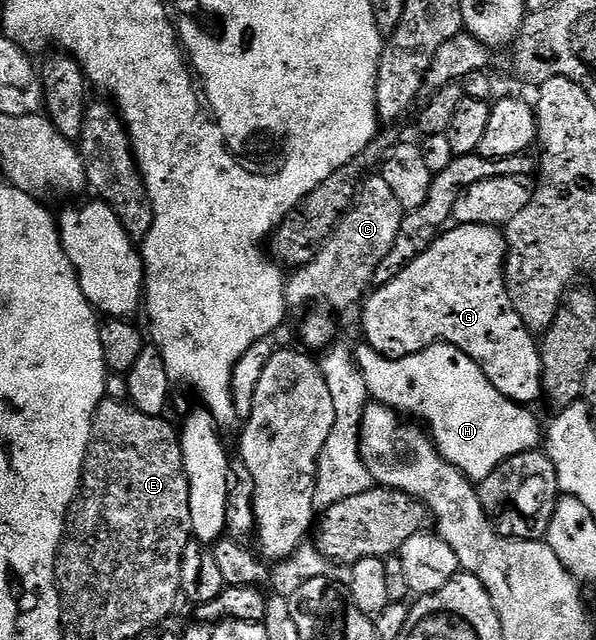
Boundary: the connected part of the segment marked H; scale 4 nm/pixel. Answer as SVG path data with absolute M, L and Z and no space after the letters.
M439 341L406 358L385 358L368 344L361 344L356 347L355 353L370 395L402 416L414 414L415 417L422 418L417 420L427 427L439 453L452 466L464 472L466 479L474 484L480 484L487 476L491 476L491 472L495 472L495 468L499 468L503 460L519 456L528 450L537 450L542 445L543 426L537 423L536 416L529 411L532 409L503 396L499 388L495 388L495 384L487 380L480 364L458 346Z

